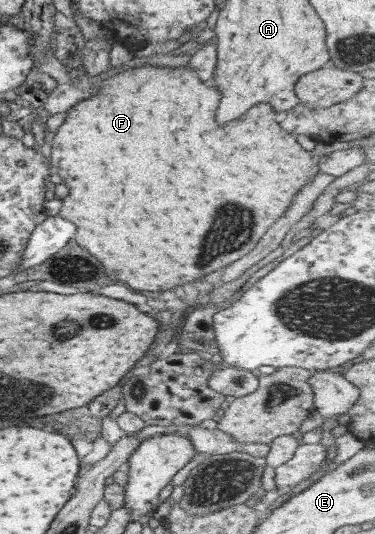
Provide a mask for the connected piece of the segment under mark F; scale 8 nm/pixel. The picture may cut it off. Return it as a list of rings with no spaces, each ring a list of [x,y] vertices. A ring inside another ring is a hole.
[[[140,64],[140,66],[134,66],[134,68],[124,68],[122,72],[116,72],[112,76],[100,78],[100,82],[96,86],[98,88],[92,94],[96,98],[86,98],[86,100],[80,100],[78,104],[71,106],[66,111],[64,122],[58,126],[56,132],[49,136],[49,164],[61,178],[62,184],[68,188],[68,195],[62,198],[57,214],[60,215],[60,218],[68,220],[76,226],[76,236],[73,236],[73,239],[84,250],[88,250],[98,262],[102,262],[104,274],[108,278],[120,280],[134,290],[158,292],[158,290],[174,288],[178,284],[196,280],[204,274],[210,274],[210,272],[214,272],[218,268],[224,268],[226,264],[238,260],[258,242],[258,238],[266,232],[266,228],[276,218],[280,218],[284,214],[284,210],[286,210],[292,198],[296,196],[296,192],[310,184],[311,178],[318,171],[322,171],[318,166],[318,158],[312,156],[310,151],[302,149],[296,143],[294,136],[278,126],[278,123],[274,120],[272,107],[268,104],[256,104],[256,106],[252,106],[252,110],[244,112],[242,118],[236,118],[236,120],[232,120],[224,126],[218,126],[214,122],[214,110],[218,106],[218,92],[214,88],[204,86],[188,66],[157,68],[156,66]]]

